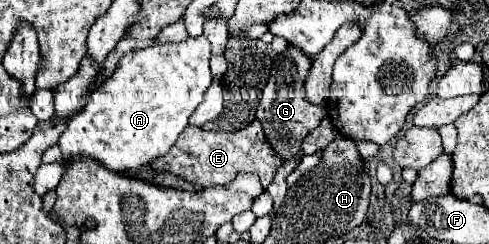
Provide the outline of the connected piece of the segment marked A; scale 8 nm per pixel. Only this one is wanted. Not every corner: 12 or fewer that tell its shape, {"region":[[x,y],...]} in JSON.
{"region":[[211,43],[125,53],[67,123],[63,159],[137,173],[169,153],[213,83]]}

